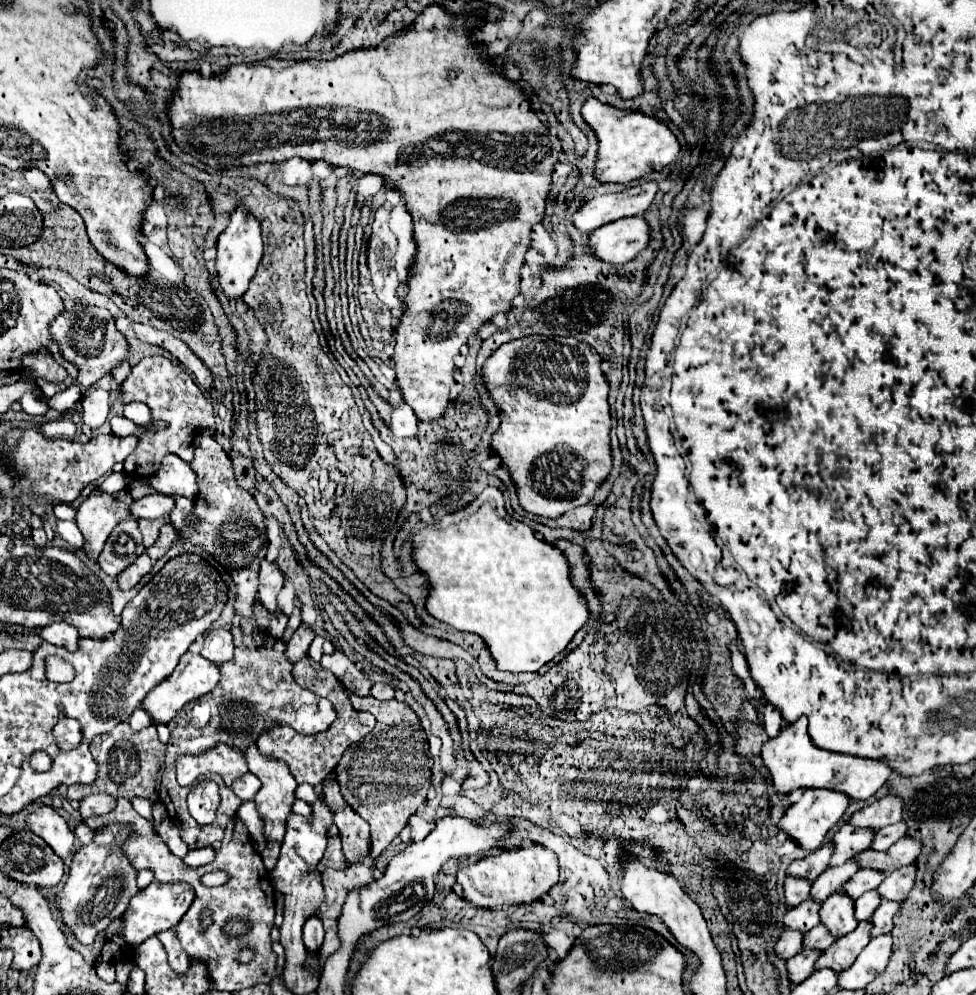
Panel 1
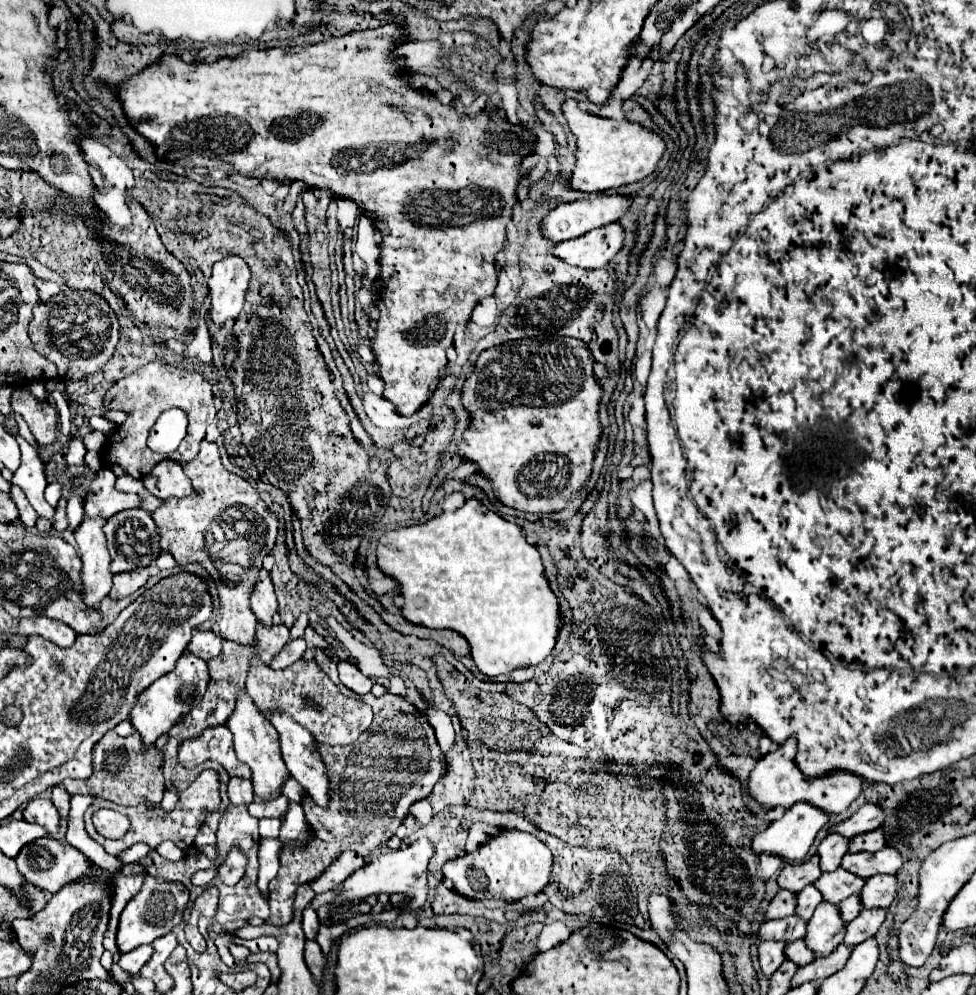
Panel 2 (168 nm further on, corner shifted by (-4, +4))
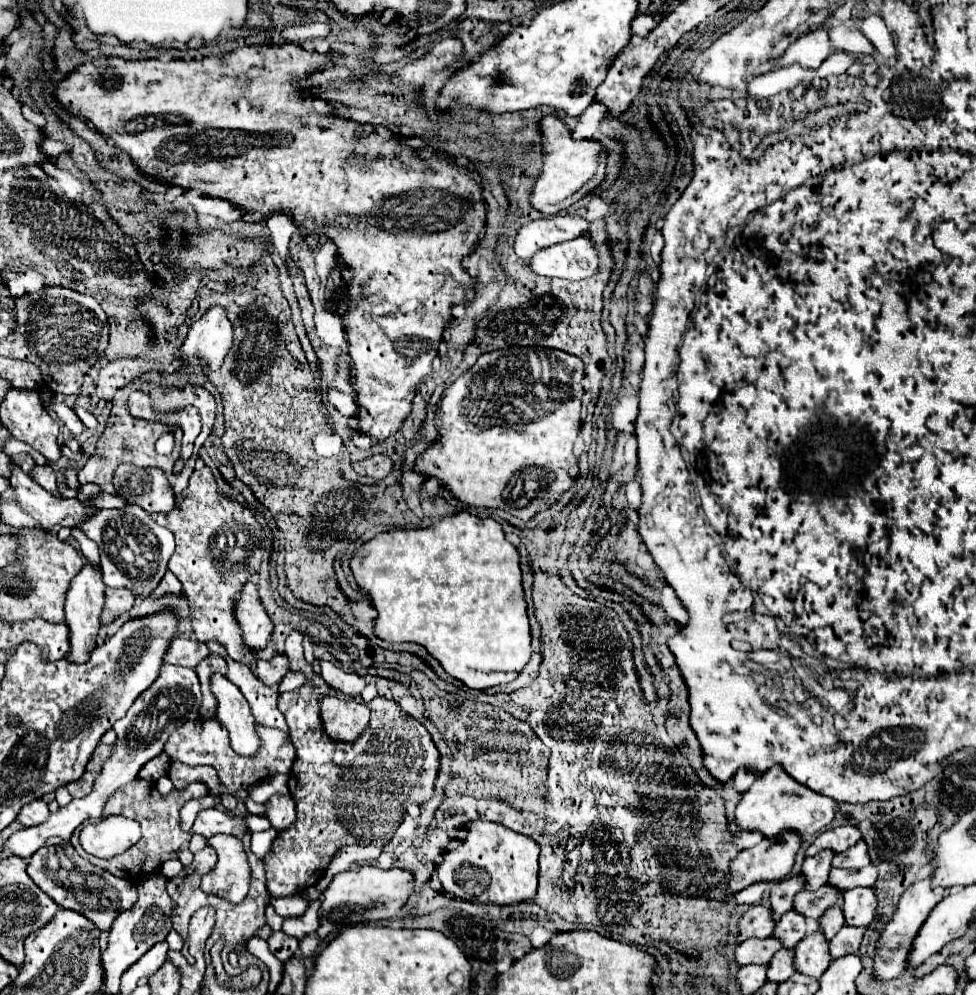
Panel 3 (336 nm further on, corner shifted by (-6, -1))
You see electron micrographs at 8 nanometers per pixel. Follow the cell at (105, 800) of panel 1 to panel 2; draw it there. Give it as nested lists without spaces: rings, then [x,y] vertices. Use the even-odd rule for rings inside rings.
[[[202,770],[202,774],[180,794],[180,800],[178,800],[178,806],[176,810],[172,810],[170,814],[162,812],[160,804],[138,804],[138,806],[126,807],[126,806],[116,806],[114,802],[102,798],[102,796],[94,796],[94,802],[84,814],[84,824],[85,829],[89,836],[99,843],[106,852],[116,856],[120,854],[124,848],[136,844],[136,842],[146,842],[150,848],[156,848],[160,842],[164,840],[172,840],[176,846],[180,848],[188,848],[192,842],[194,842],[194,836],[198,834],[200,826],[202,826],[202,820],[204,820],[204,814],[202,810],[218,810],[220,808],[220,780],[218,780],[218,772],[216,770]],[[101,808],[111,809],[115,811],[124,810],[124,813],[128,818],[130,818],[130,832],[126,836],[119,840],[111,840],[104,838],[95,830],[94,824],[92,824],[92,813],[96,812]]]

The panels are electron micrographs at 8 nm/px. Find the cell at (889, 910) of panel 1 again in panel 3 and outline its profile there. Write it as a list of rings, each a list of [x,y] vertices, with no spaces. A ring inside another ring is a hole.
[[[844,925],[836,937],[830,941],[830,957],[832,959],[838,959],[842,955],[854,955],[860,947],[860,941],[862,941],[862,935],[864,935],[864,927],[850,927],[850,925]]]

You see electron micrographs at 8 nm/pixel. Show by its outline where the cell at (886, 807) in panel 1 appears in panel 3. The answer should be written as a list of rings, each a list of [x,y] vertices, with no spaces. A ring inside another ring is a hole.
[[[852,825],[846,827],[836,827],[836,829],[828,829],[824,833],[820,833],[814,843],[806,849],[806,857],[812,857],[824,849],[830,849],[834,853],[842,853],[846,849],[850,849],[852,845],[856,845],[860,841],[860,831]]]

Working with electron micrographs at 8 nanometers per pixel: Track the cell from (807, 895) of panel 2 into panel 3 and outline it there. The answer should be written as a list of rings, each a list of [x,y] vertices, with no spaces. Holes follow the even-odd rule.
[[[788,911],[782,915],[780,923],[776,923],[772,937],[782,941],[784,949],[794,949],[798,941],[802,941],[806,935],[806,919],[796,913],[796,911]]]

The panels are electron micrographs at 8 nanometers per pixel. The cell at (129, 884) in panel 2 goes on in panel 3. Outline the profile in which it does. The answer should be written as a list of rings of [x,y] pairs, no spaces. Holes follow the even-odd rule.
[[[70,843],[38,849],[30,857],[28,875],[44,893],[50,893],[50,897],[54,897],[54,901],[58,901],[60,907],[76,911],[76,913],[84,913],[86,919],[94,921],[94,925],[104,931],[112,927],[114,919],[122,911],[130,909],[138,901],[136,885],[100,867],[92,867],[86,859],[82,859],[76,853],[76,849]]]

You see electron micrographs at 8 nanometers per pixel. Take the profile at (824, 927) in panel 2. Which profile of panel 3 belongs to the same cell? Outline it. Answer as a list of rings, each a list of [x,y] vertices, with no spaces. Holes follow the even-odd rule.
[[[814,931],[812,935],[804,937],[794,947],[794,969],[806,977],[820,979],[830,961],[832,959],[828,955],[828,941],[820,931]]]

